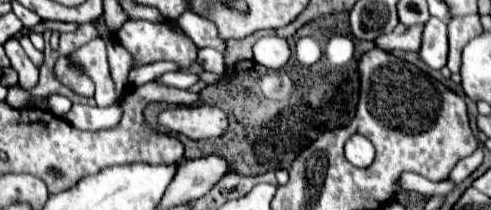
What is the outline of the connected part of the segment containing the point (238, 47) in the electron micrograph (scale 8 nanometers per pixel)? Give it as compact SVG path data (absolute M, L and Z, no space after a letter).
M258 30L258 32L254 32L254 34L250 34L248 38L244 38L244 40L228 40L226 42L227 53L224 56L224 60L228 61L228 78L232 76L232 68L234 68L234 64L236 64L236 60L252 60L252 44L258 40L258 38L262 38L262 36L266 36L266 30Z

